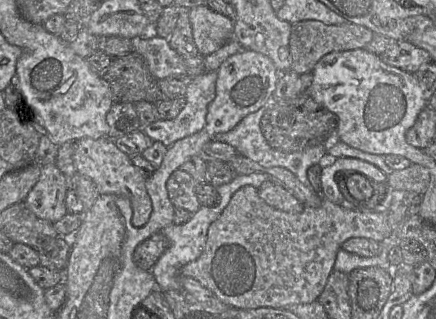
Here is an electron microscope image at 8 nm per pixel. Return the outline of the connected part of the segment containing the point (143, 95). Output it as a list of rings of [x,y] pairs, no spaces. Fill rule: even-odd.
[[[135,51],[113,58],[103,78],[109,84],[113,102],[156,103],[163,98],[159,80],[150,73],[143,57]]]

